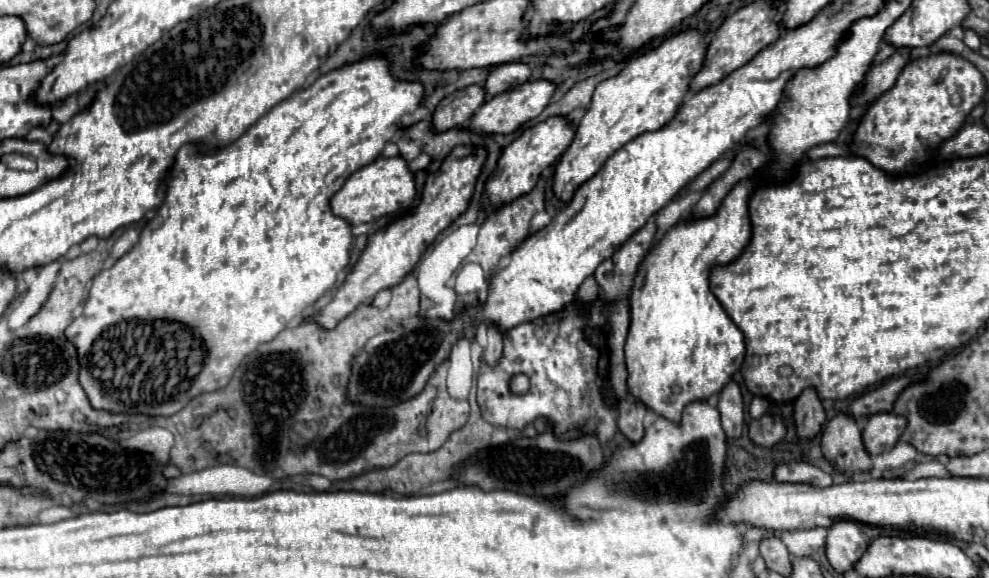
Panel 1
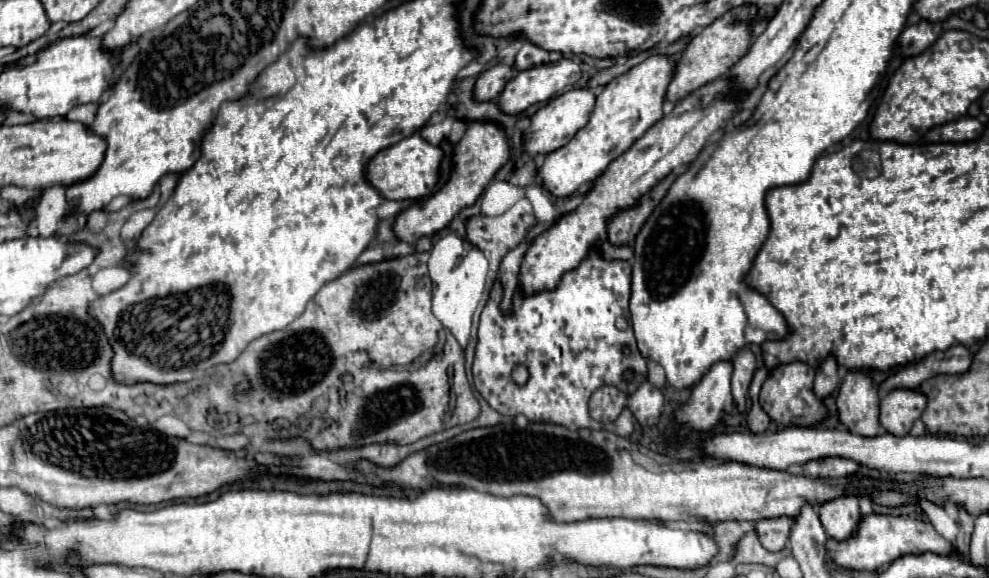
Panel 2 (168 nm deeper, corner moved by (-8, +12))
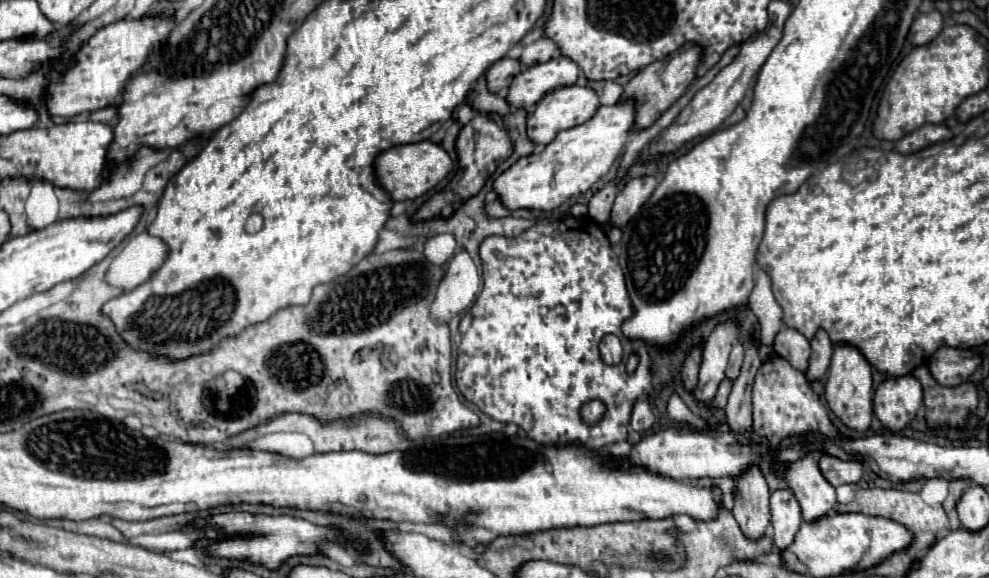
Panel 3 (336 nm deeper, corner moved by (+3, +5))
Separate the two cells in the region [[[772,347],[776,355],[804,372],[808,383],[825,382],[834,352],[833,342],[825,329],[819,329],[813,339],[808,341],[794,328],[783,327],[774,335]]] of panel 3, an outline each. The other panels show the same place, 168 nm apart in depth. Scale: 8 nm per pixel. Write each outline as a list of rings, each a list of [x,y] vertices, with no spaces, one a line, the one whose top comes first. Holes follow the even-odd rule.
[[[783,327],[774,335],[772,347],[776,355],[785,358],[793,368],[806,372],[810,357],[810,341],[803,334],[794,328]]]
[[[819,329],[813,339],[810,340],[810,357],[808,368],[804,373],[808,383],[815,381],[825,382],[833,352],[833,342],[825,333],[825,329]]]

